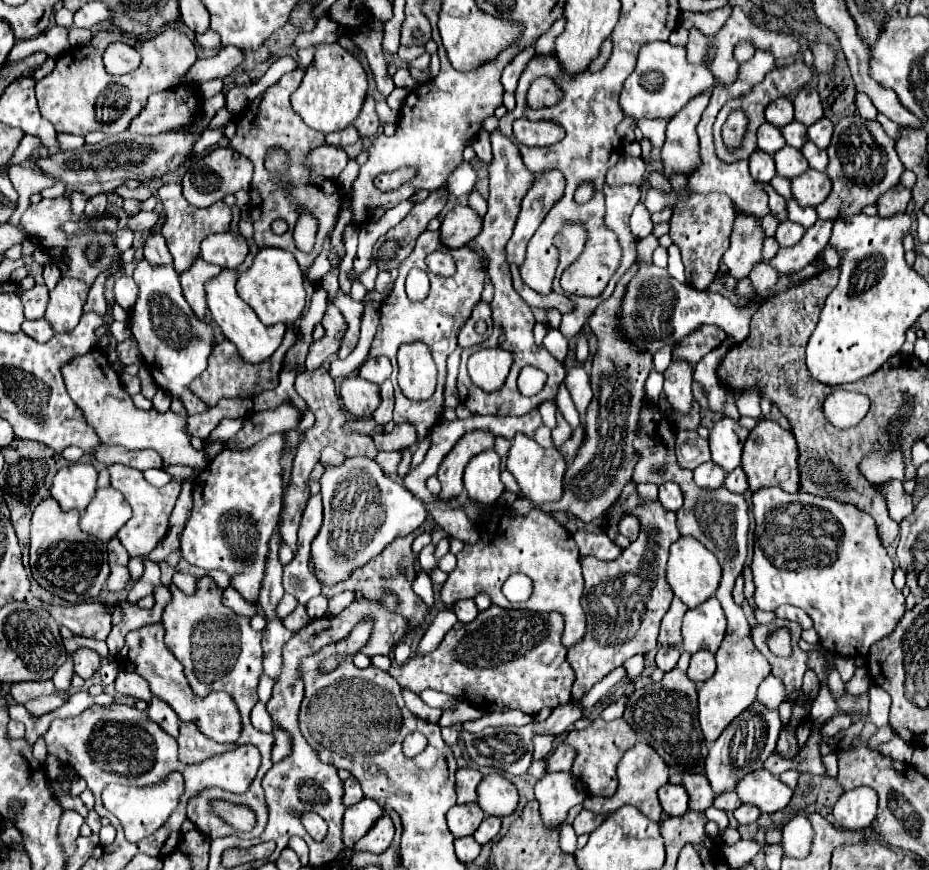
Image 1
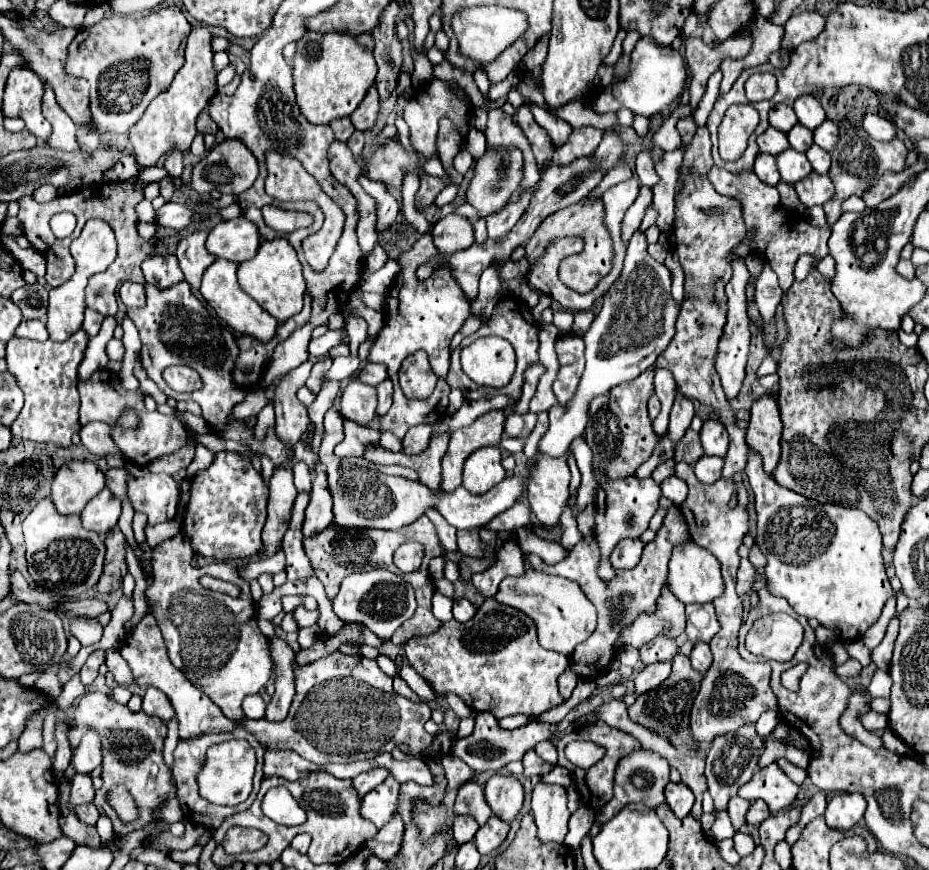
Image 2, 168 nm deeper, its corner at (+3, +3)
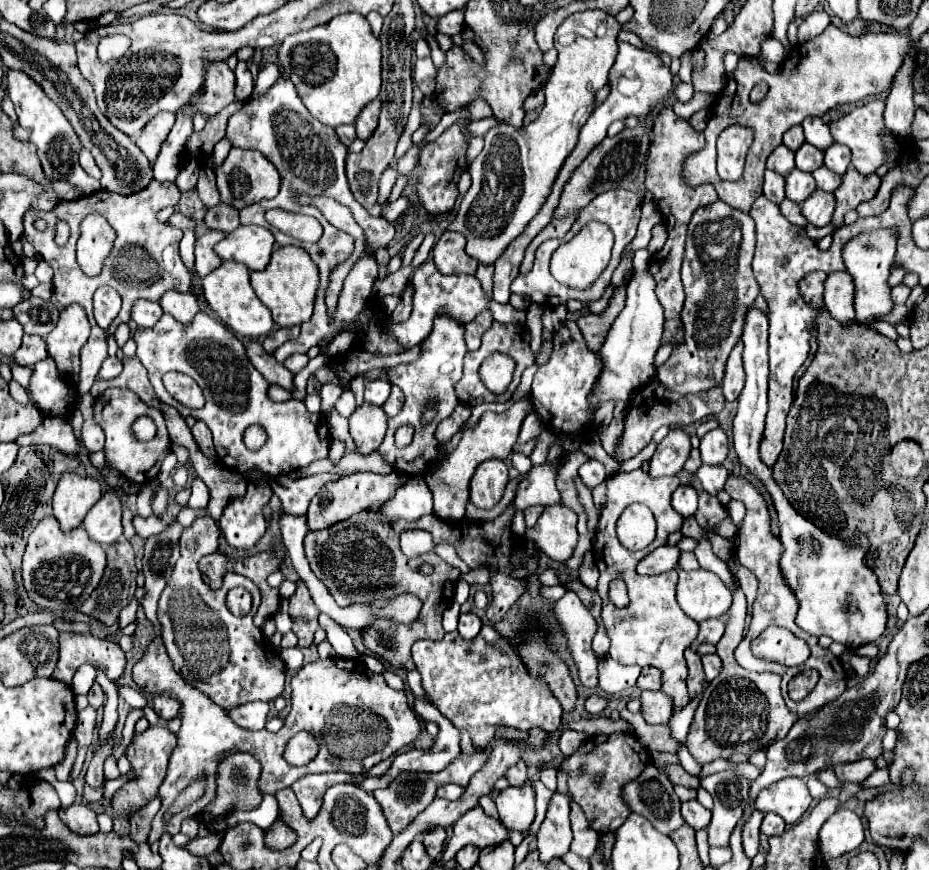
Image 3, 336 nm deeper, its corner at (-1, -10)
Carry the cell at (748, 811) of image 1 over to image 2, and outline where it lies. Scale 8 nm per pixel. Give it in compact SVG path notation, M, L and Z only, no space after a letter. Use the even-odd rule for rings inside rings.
M755 801L747 813L747 823L749 825L759 825L761 821L765 821L769 817L769 809L767 809L767 803L763 801Z

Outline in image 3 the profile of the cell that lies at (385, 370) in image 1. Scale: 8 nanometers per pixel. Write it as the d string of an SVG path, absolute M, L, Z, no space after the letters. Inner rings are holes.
M385 378L365 380L365 400L367 400L369 404L381 406L381 404L387 400L389 390L391 390L391 384L389 384Z

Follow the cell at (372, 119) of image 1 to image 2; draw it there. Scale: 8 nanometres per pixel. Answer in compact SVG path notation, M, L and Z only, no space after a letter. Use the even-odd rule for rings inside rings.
M375 85L367 91L365 99L361 101L361 105L353 111L351 115L351 121L357 129L361 131L367 131L375 125L375 119L377 119L377 111L379 111L379 93L375 89Z

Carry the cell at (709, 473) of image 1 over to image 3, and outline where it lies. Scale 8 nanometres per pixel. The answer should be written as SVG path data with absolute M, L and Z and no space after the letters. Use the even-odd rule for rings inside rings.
M701 466L701 468L695 472L695 476L697 476L701 488L703 488L707 494L717 496L717 494L723 490L729 472L727 472L725 466Z

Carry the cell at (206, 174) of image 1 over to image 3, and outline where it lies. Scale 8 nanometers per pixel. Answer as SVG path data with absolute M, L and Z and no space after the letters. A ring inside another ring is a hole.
M231 148L225 162L215 168L215 176L217 176L217 188L221 194L221 202L237 210L251 206L263 198L273 198L279 192L279 180L281 180L275 166L261 152L243 150L243 148Z

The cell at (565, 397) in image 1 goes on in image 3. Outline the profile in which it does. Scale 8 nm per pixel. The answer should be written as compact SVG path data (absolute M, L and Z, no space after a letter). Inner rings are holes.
M587 460L581 468L579 468L579 476L583 480L583 484L593 490L597 488L605 478L607 478L607 472L605 472L605 466L597 460Z

